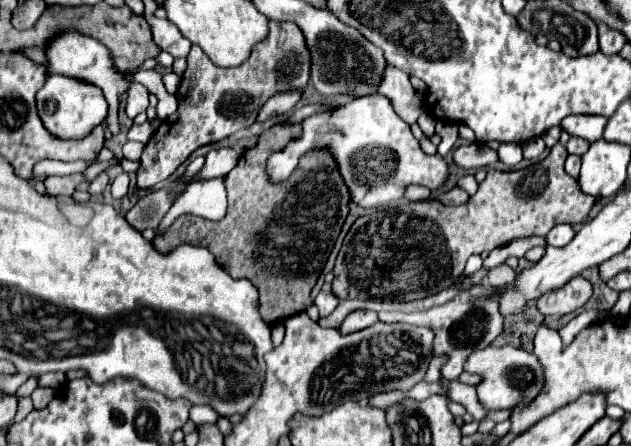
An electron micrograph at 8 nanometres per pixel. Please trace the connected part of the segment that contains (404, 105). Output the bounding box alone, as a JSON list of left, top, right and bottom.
[377,64,425,124]

